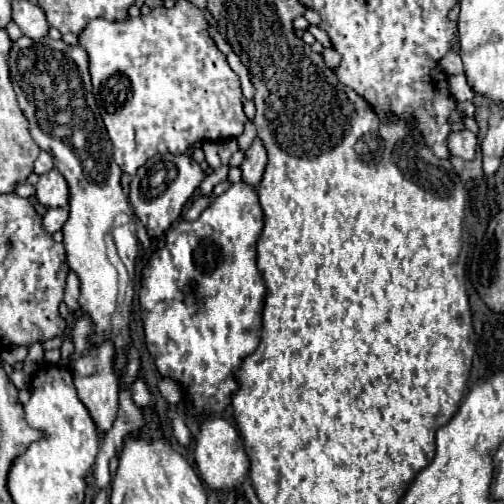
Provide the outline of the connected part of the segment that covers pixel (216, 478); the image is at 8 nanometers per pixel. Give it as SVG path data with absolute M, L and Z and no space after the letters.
M205 418L201 422L199 432L195 436L195 462L203 480L213 490L239 486L249 470L249 458L243 450L243 440L235 426L225 418Z

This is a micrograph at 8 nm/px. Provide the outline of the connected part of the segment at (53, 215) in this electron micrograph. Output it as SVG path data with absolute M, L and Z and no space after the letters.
M49 208L47 214L43 216L43 228L49 234L61 230L63 224L67 222L67 214L69 214L69 210L65 210L65 208Z

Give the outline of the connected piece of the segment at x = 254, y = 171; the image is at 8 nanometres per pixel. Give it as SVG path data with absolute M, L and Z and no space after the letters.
M255 138L255 142L245 152L245 160L241 164L243 180L251 186L259 186L265 166L267 166L267 150L265 150L261 138Z

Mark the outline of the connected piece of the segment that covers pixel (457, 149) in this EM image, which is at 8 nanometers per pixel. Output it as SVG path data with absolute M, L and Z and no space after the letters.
M471 130L453 132L449 136L449 150L453 156L459 156L463 160L475 160L477 156L477 136L473 136Z

